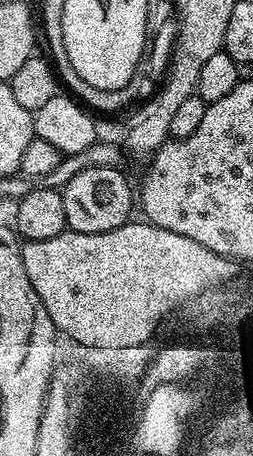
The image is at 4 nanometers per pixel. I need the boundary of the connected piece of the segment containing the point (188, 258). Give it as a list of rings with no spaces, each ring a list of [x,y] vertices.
[[[143,220],[135,221],[114,231],[65,231],[54,235],[54,239],[23,242],[22,263],[34,291],[38,291],[38,299],[42,299],[57,330],[84,349],[134,347],[151,342],[163,317],[175,314],[191,297],[228,283],[236,273],[237,266],[229,258],[202,247],[202,243]]]

